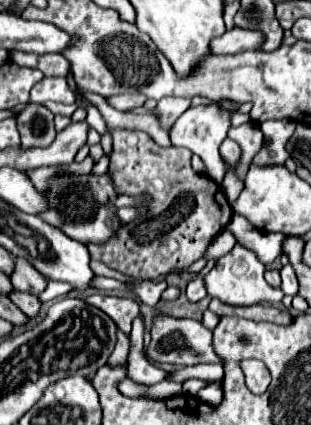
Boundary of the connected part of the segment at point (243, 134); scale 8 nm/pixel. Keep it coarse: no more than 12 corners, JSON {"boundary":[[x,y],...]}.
{"boundary":[[254,121],[230,127],[228,137],[240,143],[236,167],[244,179],[248,163],[262,147],[262,131]]}

